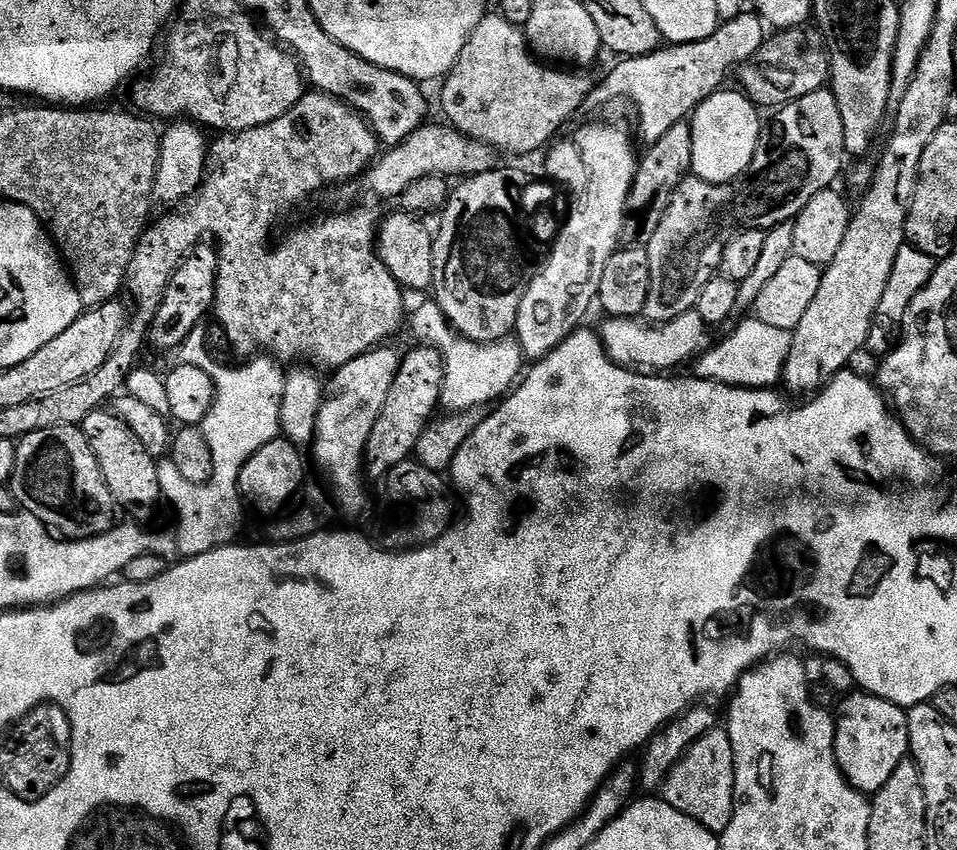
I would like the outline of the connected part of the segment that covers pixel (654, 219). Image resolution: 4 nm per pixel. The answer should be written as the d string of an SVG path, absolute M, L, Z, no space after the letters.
M681 122L670 126L658 142L654 142L647 149L648 153L639 157L636 166L636 177L628 195L627 215L630 217L630 228L643 234L651 234L660 221L660 214L664 211L672 191L683 182L684 177L692 170L692 155L694 154L694 138L692 125Z

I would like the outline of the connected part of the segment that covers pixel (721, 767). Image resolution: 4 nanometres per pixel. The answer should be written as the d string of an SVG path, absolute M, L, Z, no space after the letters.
M717 726L702 734L702 738L686 750L664 779L662 798L674 806L674 810L682 810L682 814L706 826L706 830L719 834L730 826L734 810L734 746L730 746L730 738L723 727Z

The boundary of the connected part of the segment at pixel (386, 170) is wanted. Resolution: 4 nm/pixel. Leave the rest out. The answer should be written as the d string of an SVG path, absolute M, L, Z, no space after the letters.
M424 123L421 128L414 130L414 134L410 134L410 138L406 138L398 146L388 148L377 155L374 163L368 167L362 177L364 188L370 195L377 196L380 200L395 201L406 190L406 186L422 178L431 176L467 178L489 172L491 168L497 167L497 149L463 136L458 129L447 123L432 123Z

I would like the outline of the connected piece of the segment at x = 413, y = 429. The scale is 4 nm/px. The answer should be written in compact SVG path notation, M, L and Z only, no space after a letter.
M415 346L403 353L400 369L394 378L394 386L390 386L390 394L386 398L386 406L382 406L382 414L378 414L378 422L374 422L374 430L370 430L370 442L366 442L364 451L364 471L369 481L383 481L394 466L404 463L416 451L416 443L437 415L436 408L441 407L440 395L444 389L444 359L436 348Z

